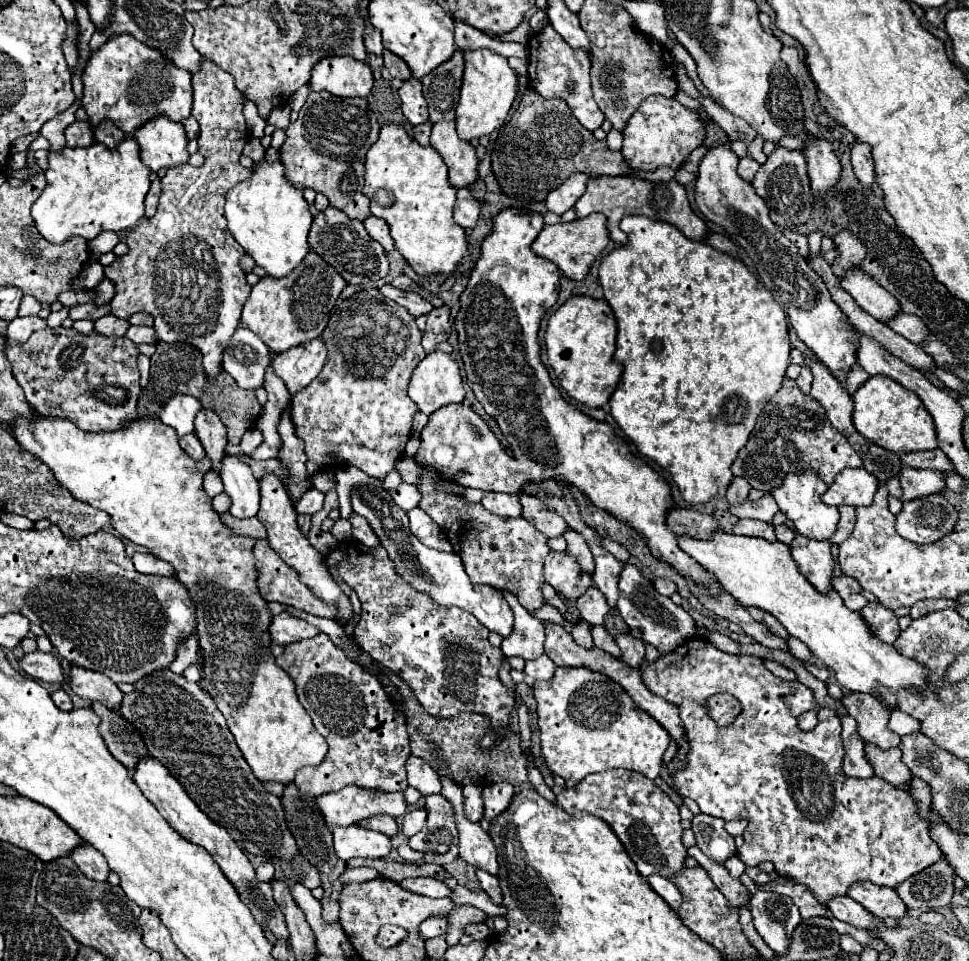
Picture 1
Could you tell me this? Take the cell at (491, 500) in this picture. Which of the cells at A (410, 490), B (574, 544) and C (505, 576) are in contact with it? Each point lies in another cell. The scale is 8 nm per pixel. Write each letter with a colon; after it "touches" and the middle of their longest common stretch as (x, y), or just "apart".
A: apart
B: apart
C: touches (496, 514)

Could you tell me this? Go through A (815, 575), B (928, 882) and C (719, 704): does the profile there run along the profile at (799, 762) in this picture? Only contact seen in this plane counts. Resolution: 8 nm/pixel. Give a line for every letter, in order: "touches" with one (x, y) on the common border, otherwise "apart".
A: apart
B: touches (918, 872)
C: touches (715, 720)

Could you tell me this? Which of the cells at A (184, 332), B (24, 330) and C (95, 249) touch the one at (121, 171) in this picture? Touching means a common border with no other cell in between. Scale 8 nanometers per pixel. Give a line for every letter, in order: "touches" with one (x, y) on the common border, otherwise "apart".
A: touches (137, 223)
B: apart
C: touches (101, 231)

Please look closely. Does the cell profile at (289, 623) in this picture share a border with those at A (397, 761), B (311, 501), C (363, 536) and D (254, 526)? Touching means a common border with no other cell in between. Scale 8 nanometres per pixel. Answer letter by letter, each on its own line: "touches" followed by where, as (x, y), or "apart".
A: touches (300, 640)
B: apart
C: apart
D: apart

